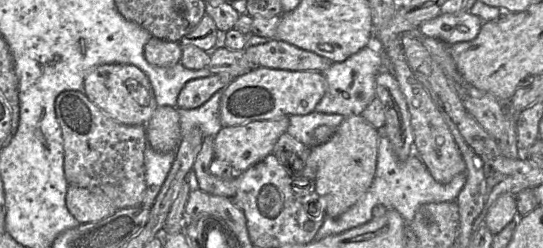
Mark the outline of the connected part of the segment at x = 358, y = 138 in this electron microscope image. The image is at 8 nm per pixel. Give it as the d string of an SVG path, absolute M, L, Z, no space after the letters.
M350 115L325 143L311 147L309 158L316 164L315 191L323 202L326 217L334 218L367 192L375 176L379 131L362 115Z

